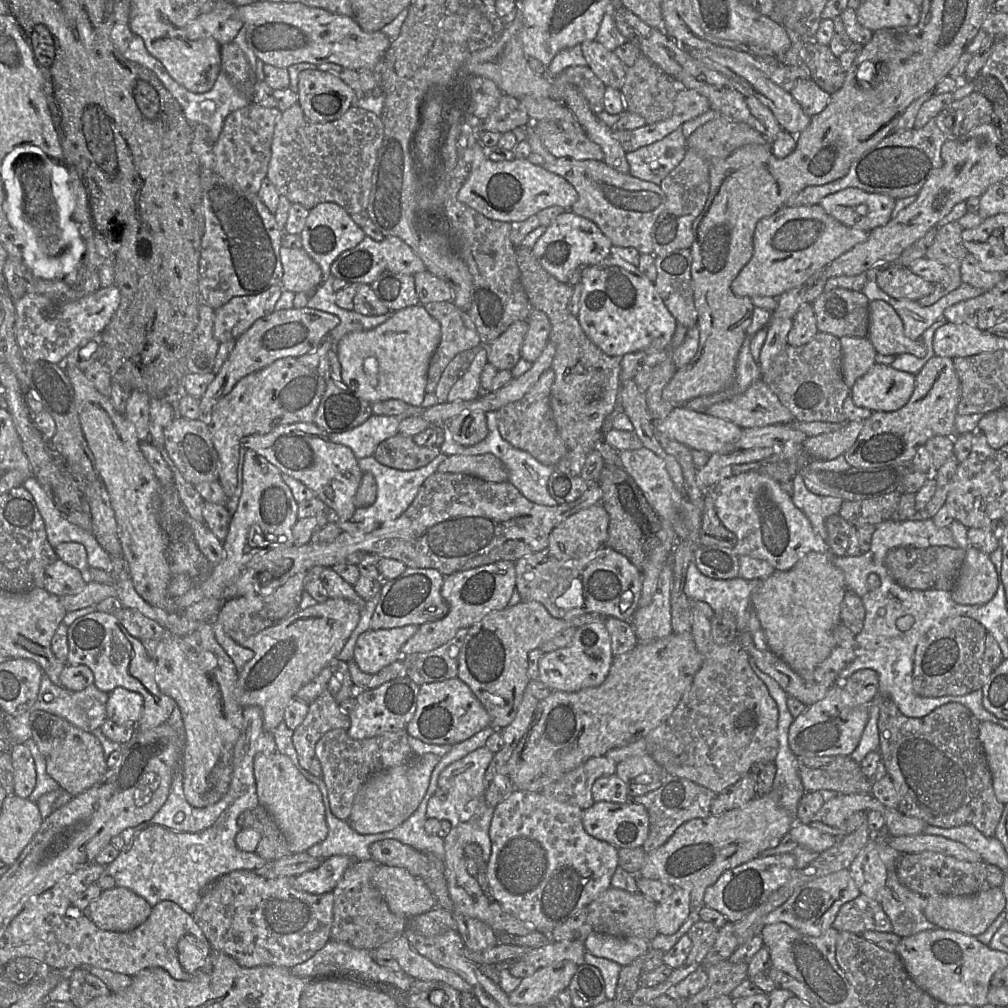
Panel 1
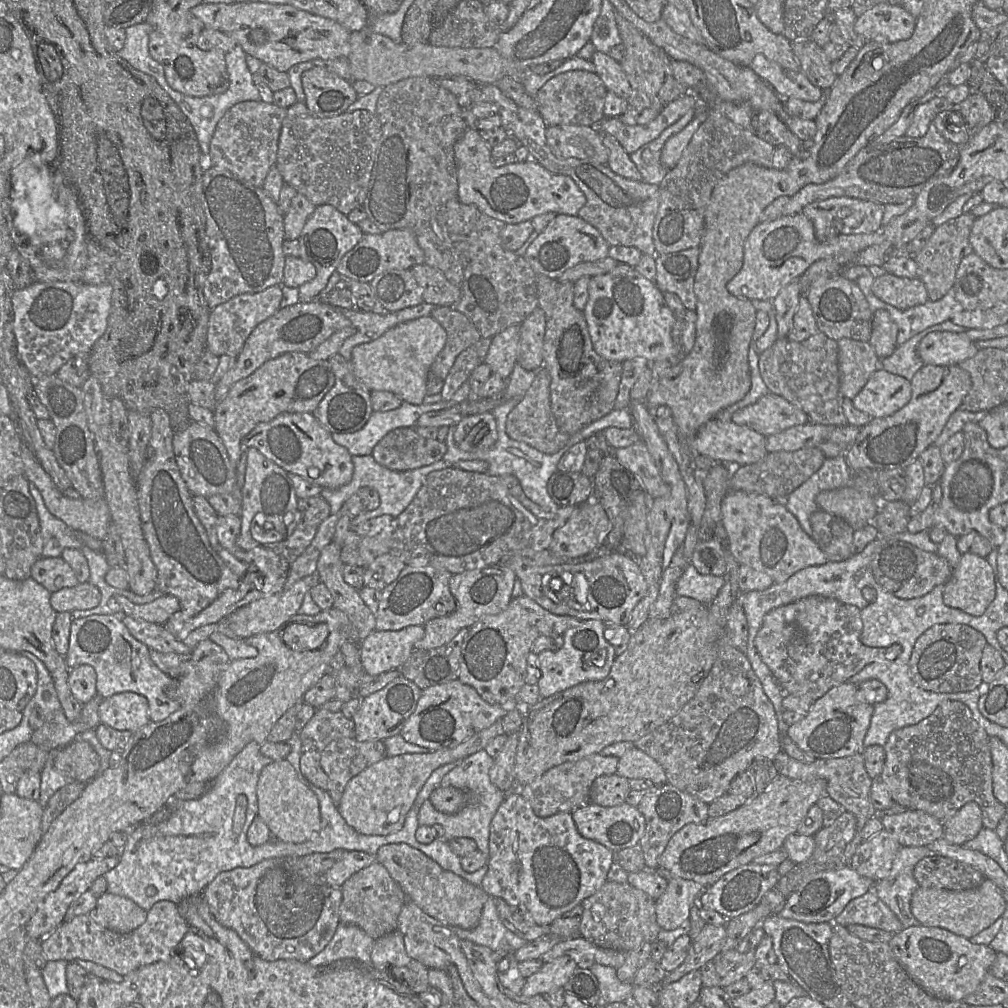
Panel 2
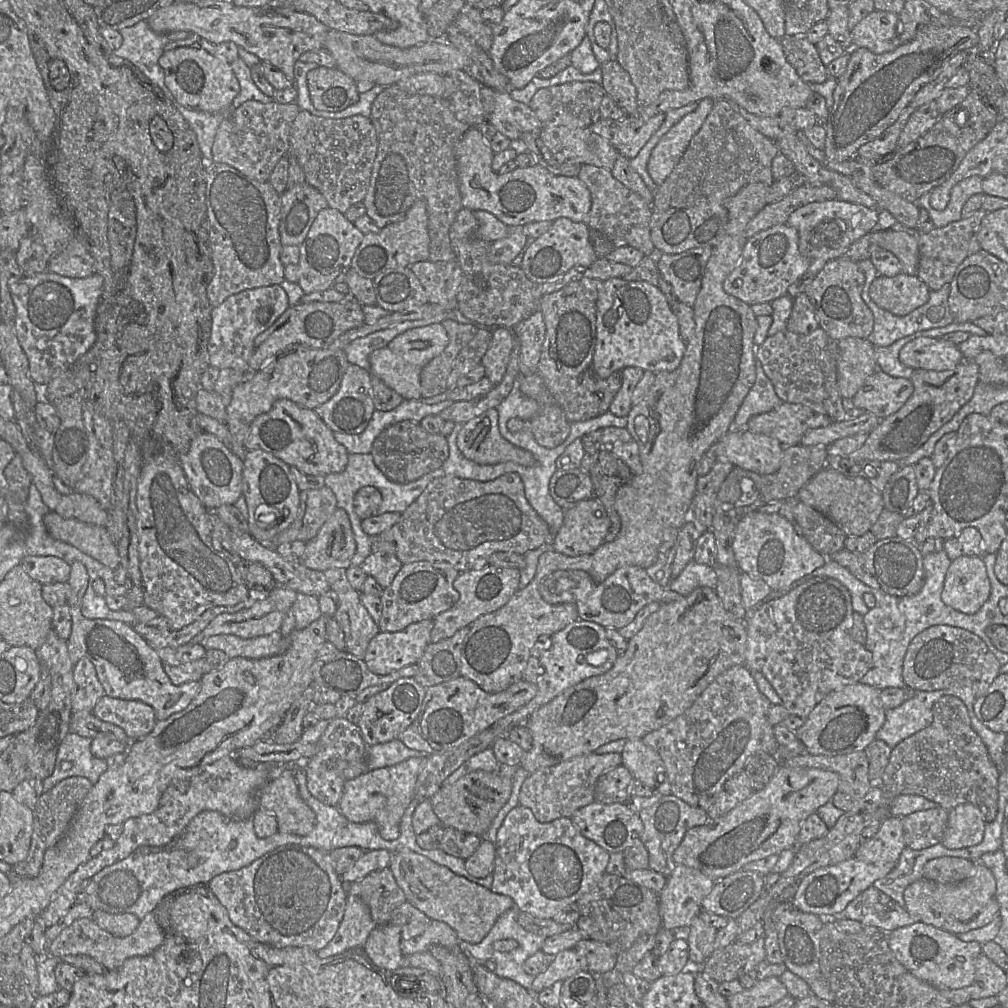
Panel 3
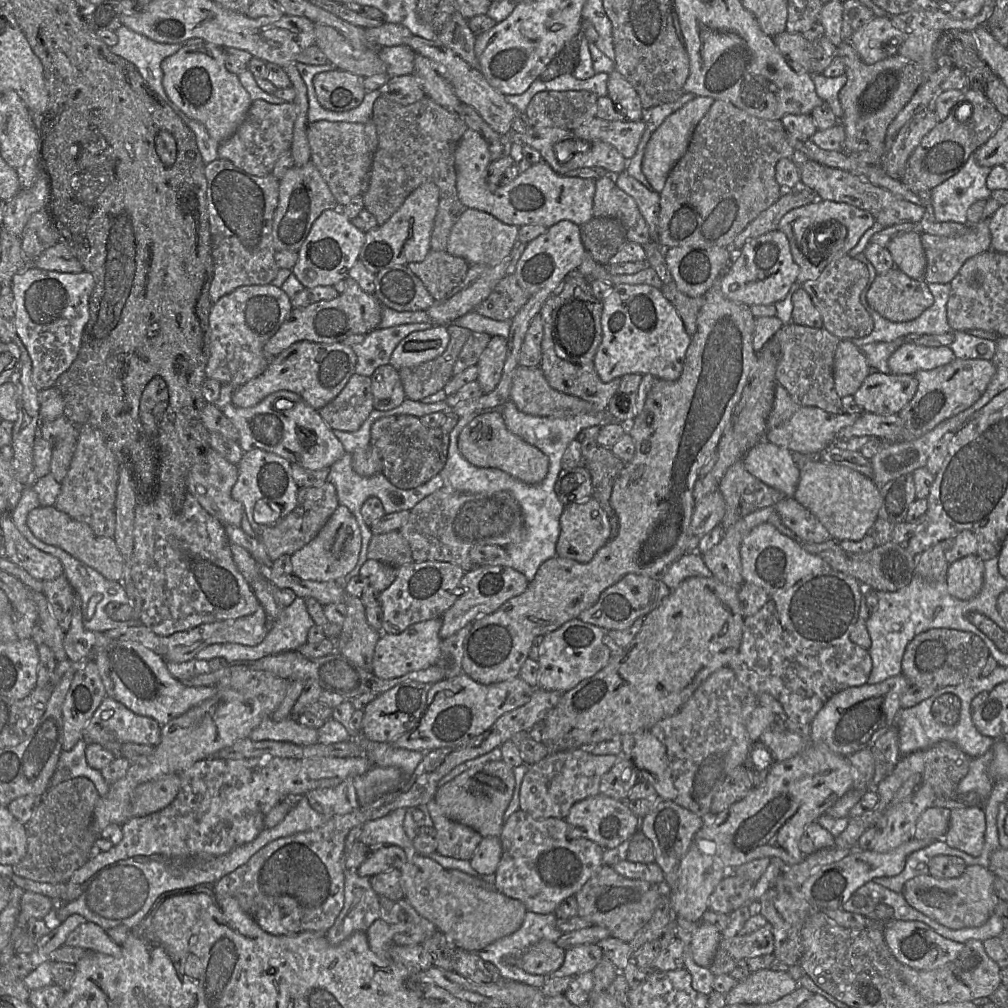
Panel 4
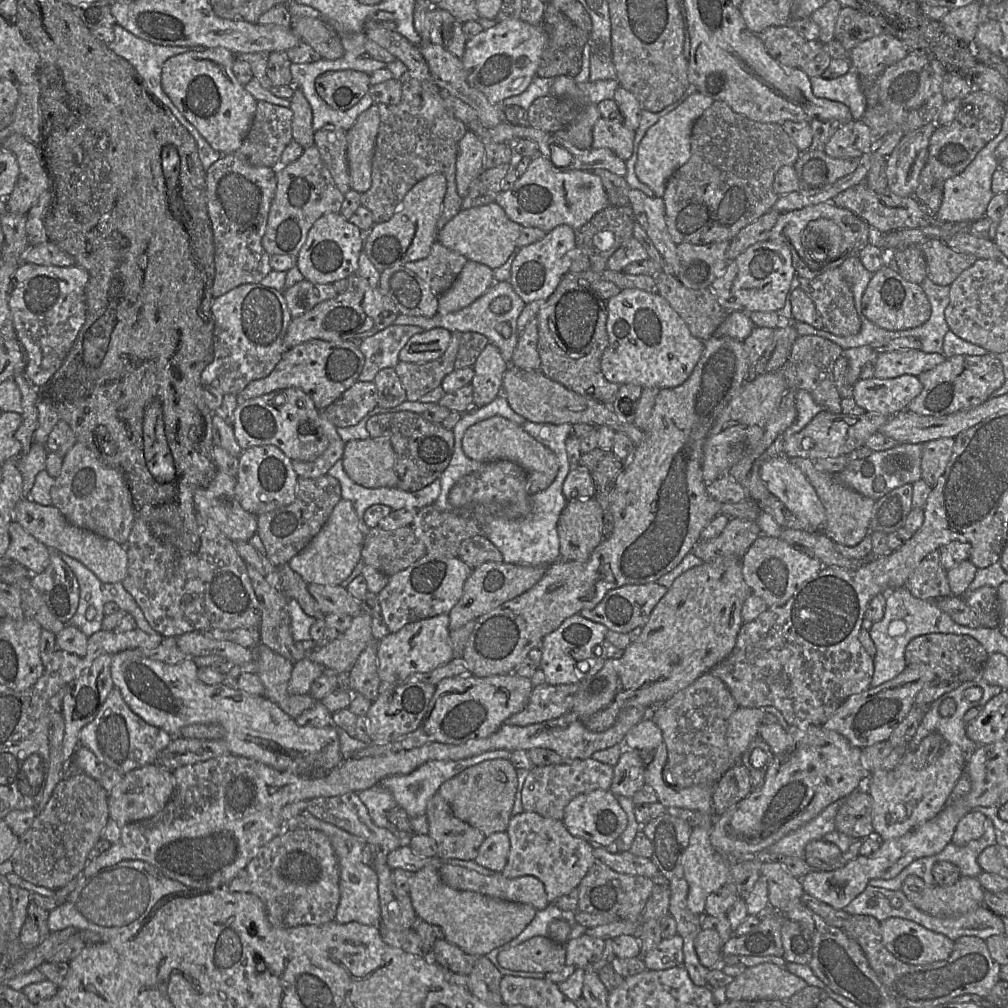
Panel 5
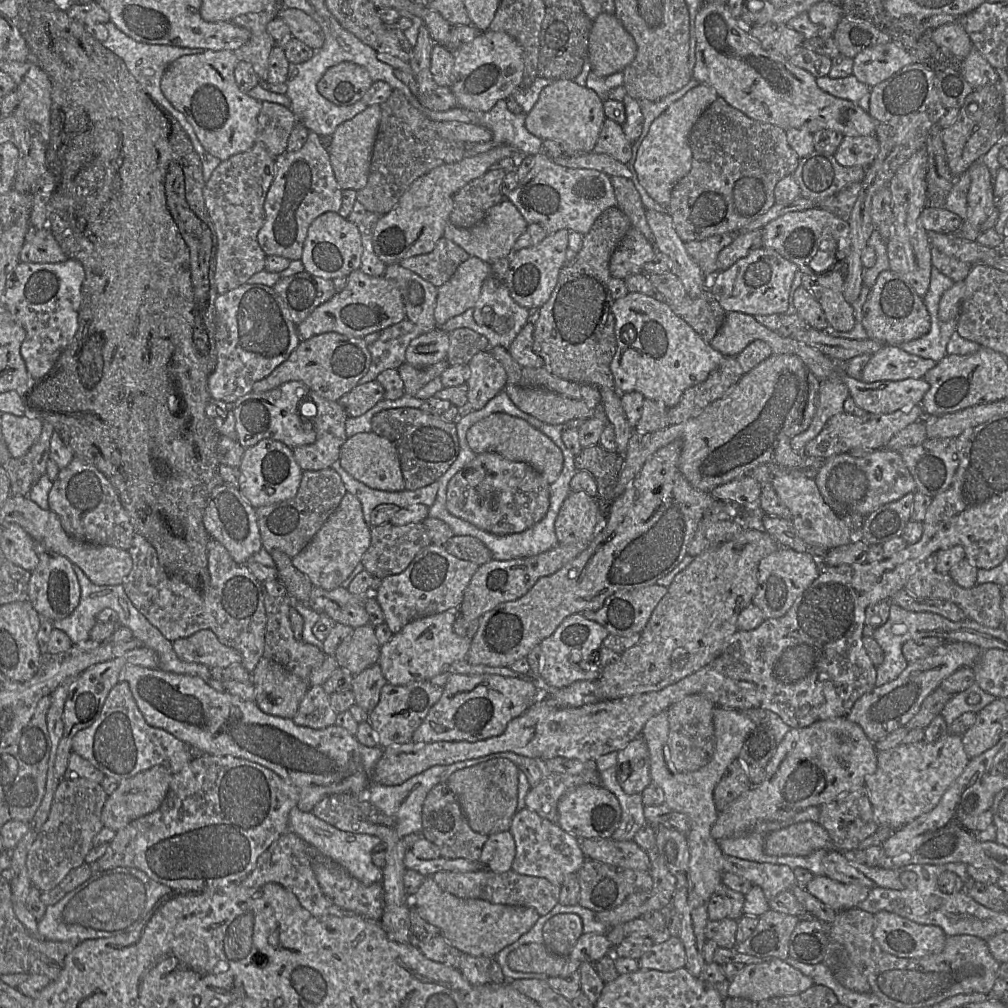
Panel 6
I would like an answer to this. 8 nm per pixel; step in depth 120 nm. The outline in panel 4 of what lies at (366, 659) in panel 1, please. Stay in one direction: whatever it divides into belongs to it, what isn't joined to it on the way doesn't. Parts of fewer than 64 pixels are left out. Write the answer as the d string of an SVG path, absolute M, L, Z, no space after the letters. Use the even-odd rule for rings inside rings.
M438 617L412 624L398 634L382 633L375 646L372 672L379 678L392 679L435 665L440 655L441 626L442 618Z

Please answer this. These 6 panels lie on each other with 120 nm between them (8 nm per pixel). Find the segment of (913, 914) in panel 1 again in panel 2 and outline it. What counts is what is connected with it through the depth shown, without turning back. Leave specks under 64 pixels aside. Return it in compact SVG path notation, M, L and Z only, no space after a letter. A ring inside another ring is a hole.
M901 846L888 877L874 884L878 897L897 916L904 929L921 925L911 912L911 898L919 887L913 871L921 859L934 855L926 846Z

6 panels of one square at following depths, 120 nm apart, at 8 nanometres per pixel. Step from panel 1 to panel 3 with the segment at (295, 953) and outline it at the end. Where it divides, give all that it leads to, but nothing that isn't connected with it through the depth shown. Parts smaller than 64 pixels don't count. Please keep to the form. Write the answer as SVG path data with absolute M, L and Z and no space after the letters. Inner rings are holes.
M298 844L280 846L239 870L223 872L209 882L209 888L226 908L230 920L253 939L274 948L324 948L335 935L346 908L347 889L334 870L329 852Z

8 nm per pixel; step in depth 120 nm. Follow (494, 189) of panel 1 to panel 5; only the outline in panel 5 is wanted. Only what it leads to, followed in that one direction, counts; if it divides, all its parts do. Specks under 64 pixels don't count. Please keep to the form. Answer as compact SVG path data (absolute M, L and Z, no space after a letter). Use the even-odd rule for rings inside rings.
M468 130L459 142L456 162L456 184L461 198L467 196L471 183L484 169L484 145L474 132ZM540 154L532 158L527 170L518 177L512 188L498 194L495 202L504 209L507 216L514 222L523 227L538 227L546 233L561 224L569 225L576 230L591 220L596 213L610 205L602 180L593 171L560 170Z

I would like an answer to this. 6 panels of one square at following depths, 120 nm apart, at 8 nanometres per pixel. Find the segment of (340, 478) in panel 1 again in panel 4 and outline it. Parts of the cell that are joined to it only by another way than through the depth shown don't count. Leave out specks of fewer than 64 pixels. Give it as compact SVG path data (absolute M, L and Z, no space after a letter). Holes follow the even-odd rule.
M291 391L274 392L252 407L240 408L228 404L222 412L238 430L238 444L244 452L265 450L309 470L330 468L346 453L318 410Z

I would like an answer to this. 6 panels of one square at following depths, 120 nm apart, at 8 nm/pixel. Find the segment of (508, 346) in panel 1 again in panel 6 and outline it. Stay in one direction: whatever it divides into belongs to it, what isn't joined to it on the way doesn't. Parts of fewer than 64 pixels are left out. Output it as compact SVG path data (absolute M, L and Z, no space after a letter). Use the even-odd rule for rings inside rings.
M489 350L475 354L467 365L468 403L474 410L479 410L504 391L508 383L507 373Z

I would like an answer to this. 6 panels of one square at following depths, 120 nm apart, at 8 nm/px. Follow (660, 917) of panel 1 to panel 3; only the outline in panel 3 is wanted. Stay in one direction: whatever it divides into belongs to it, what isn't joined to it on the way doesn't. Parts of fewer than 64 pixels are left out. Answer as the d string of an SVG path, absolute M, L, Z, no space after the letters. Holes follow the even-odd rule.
M676 864L667 878L665 887L658 894L661 927L668 930L680 930L689 927L692 919L702 911L702 901L711 892L715 881L700 871Z

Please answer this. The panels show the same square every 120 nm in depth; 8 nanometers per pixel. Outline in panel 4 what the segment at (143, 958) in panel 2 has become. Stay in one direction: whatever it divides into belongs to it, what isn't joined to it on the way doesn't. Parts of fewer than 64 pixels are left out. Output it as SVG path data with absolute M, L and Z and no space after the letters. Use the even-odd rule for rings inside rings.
M85 922L75 928L65 941L66 946L81 947L88 951L112 955L121 954L121 946L111 939L106 931L93 922Z

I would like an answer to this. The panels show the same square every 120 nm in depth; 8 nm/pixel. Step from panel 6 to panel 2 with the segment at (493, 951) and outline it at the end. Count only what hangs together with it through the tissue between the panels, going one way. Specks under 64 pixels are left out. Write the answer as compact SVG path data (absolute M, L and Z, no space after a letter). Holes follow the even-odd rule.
M406 843L387 844L376 853L377 862L383 865L394 881L402 888L408 900L429 916L448 926L471 930L478 926L482 909L490 896L451 871L444 870L434 860Z

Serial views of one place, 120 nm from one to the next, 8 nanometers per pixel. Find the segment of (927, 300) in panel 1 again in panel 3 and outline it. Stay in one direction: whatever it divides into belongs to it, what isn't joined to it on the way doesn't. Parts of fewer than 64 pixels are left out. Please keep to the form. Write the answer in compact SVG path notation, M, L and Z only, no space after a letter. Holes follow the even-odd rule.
M979 209L971 216L952 222L942 228L934 228L928 233L917 234L919 265L917 276L930 290L939 290L950 284L960 264L969 256L981 250L977 235L982 219L988 212Z

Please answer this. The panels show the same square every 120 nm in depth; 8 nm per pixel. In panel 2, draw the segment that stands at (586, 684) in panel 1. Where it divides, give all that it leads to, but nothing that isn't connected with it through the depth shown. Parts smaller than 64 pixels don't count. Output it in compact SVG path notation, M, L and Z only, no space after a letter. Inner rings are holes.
M600 620L583 621L579 626L566 630L563 634L564 643L559 650L545 650L538 654L540 678L538 687L541 698L546 698L580 683L599 681L607 677L616 658L614 647L604 638L605 623ZM599 650L606 650L606 661L602 667L591 662L592 655Z

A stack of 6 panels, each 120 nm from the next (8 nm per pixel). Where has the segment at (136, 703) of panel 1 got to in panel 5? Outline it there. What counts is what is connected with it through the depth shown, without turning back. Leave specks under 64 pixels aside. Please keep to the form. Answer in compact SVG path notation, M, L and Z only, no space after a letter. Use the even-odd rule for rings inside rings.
M113 687L95 718L81 728L79 744L90 749L107 767L125 775L134 769L155 763L159 753L168 746L172 738L163 729L148 724L136 715L123 700L119 689Z

